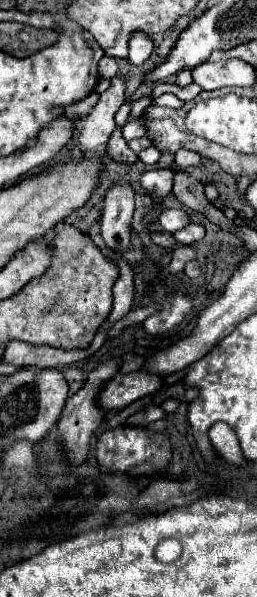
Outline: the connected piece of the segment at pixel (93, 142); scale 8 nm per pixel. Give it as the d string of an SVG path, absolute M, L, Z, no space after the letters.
M117 76L111 80L111 86L101 94L101 100L83 122L79 146L85 152L103 150L107 146L109 136L117 126L113 116L123 102L125 102L125 78Z

